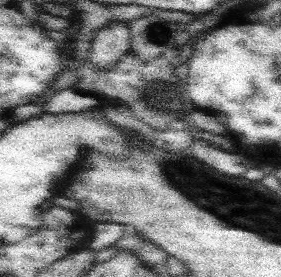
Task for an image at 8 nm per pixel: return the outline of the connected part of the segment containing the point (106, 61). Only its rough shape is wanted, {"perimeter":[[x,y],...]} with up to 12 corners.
{"perimeter":[[109,22],[91,42],[90,61],[110,69],[131,51],[128,22]]}

